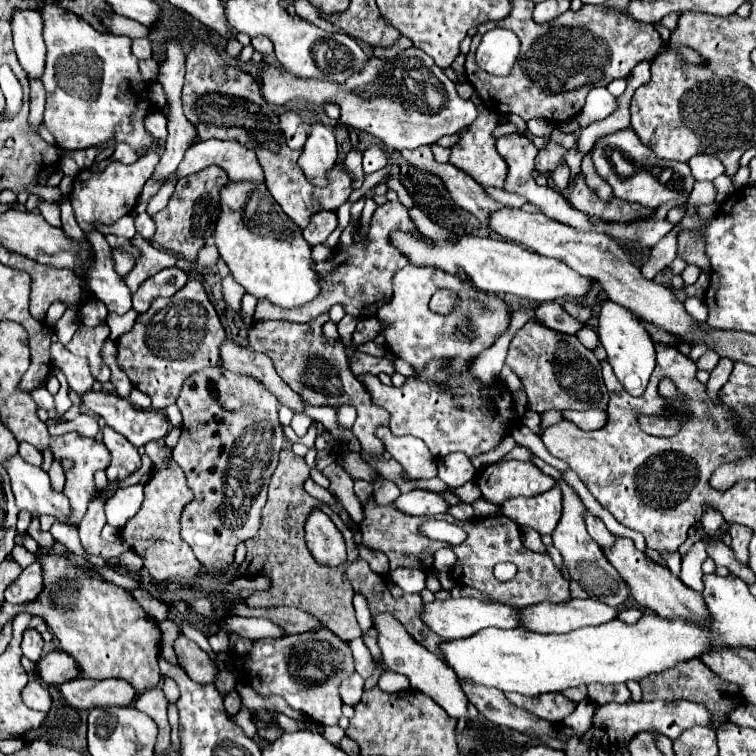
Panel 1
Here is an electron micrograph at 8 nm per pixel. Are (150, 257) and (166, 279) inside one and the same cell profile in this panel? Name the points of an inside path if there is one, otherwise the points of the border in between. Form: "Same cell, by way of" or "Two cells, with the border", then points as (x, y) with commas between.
Two cells, with the border (132, 295), (134, 295), (145, 280), (155, 276), (157, 272), (165, 268), (176, 267)

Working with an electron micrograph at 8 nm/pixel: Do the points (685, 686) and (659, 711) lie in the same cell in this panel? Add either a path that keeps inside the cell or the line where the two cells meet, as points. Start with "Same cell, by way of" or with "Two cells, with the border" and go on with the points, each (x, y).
Two cells, with the border (643, 701), (688, 700), (691, 702), (703, 704), (703, 706), (705, 706), (705, 708), (709, 710), (713, 717), (713, 723), (709, 727)

